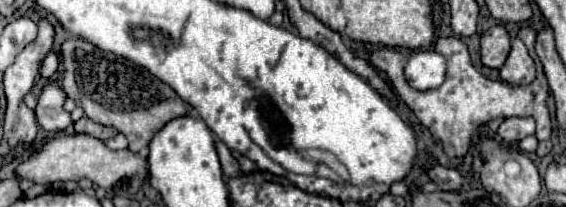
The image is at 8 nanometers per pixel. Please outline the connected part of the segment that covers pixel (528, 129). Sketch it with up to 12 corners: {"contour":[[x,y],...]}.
{"contour":[[506,118],[498,126],[504,144],[534,134],[532,118]]}

